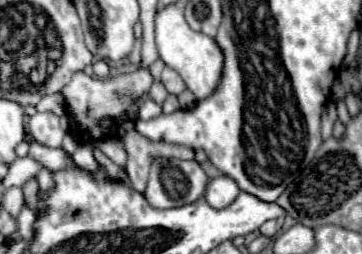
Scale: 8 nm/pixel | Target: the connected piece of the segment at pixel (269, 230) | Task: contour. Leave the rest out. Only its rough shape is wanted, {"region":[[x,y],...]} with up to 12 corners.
{"region":[[283,218],[269,220],[259,228],[263,236],[273,238],[283,226]]}

